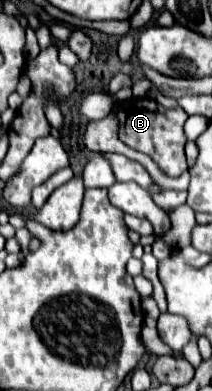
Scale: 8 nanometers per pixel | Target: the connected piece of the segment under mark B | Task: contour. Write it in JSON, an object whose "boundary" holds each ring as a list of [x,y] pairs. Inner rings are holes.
{"boundary":[[[149,97],[129,99],[129,101],[117,105],[117,117],[119,117],[119,139],[125,145],[151,155],[153,161],[169,177],[179,177],[183,171],[187,171],[187,161],[185,161],[185,151],[183,151],[187,137],[185,137],[183,125],[189,115],[181,107],[165,109]]]}

